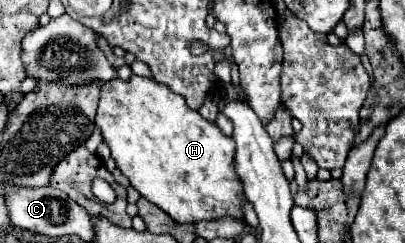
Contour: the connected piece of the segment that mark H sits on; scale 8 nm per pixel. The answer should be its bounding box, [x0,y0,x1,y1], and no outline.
[95,76,245,224]

